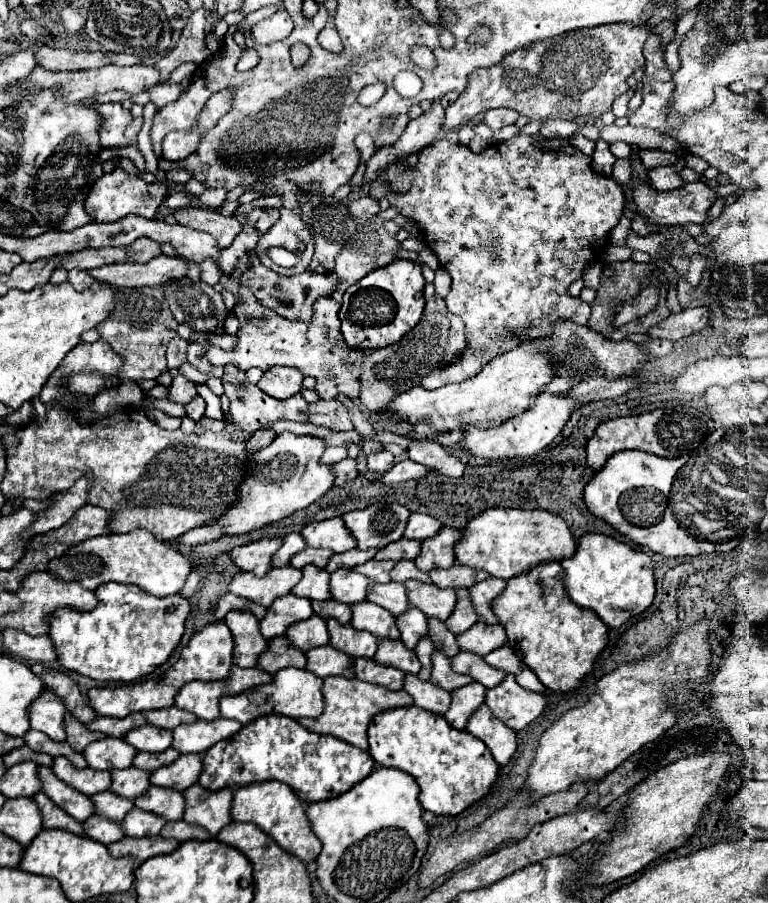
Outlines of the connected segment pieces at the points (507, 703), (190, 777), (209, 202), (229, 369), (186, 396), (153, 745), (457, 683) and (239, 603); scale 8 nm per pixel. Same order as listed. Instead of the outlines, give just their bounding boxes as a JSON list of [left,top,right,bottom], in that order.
[[485,674,545,731],[151,754,203,792],[199,188,225,208],[223,366,309,432],[167,374,197,404],[123,724,171,752],[429,650,473,692],[215,594,265,620]]

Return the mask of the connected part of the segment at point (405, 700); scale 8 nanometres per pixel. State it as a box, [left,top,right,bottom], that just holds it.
[299,676,413,750]

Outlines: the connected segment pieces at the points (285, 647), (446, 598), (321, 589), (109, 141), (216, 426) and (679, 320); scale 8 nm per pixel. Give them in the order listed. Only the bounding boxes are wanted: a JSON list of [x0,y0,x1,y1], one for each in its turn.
[[257,636,307,674],[405,580,455,620],[291,564,329,600],[93,104,133,146],[195,418,223,434],[647,306,709,340]]

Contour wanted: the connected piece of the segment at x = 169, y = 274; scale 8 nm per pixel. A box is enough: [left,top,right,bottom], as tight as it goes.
[89,254,187,288]

